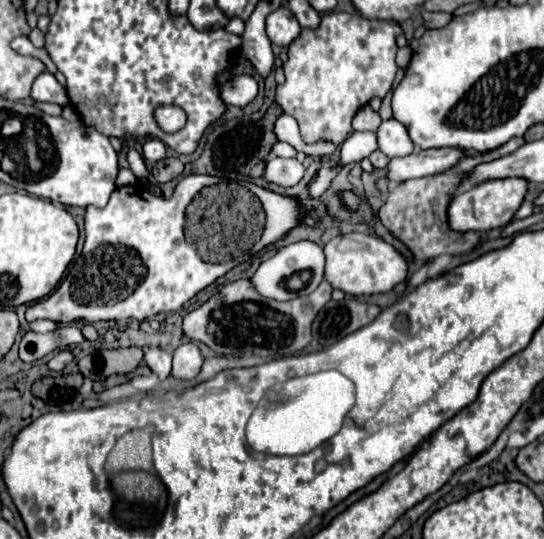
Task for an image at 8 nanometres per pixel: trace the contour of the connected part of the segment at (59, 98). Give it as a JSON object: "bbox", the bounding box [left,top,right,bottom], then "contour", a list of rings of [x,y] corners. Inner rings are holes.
{"bbox":[31,72,69,106],"contour":[[[41,72],[37,76],[37,80],[33,82],[31,98],[37,100],[37,102],[51,102],[51,104],[59,104],[59,106],[67,106],[69,104],[65,88],[49,72]]]}

